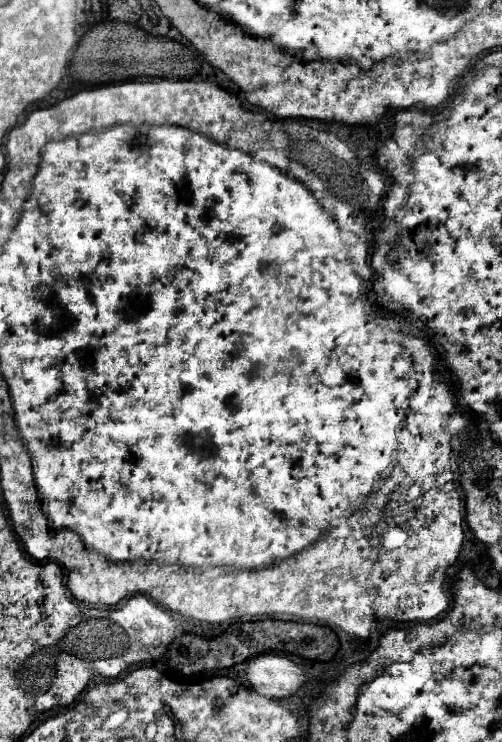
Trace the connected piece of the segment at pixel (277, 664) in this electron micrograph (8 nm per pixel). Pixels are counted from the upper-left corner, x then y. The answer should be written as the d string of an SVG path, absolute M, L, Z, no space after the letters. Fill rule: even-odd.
M266 653L248 662L246 678L254 692L268 698L286 698L304 684L304 672L294 662Z

